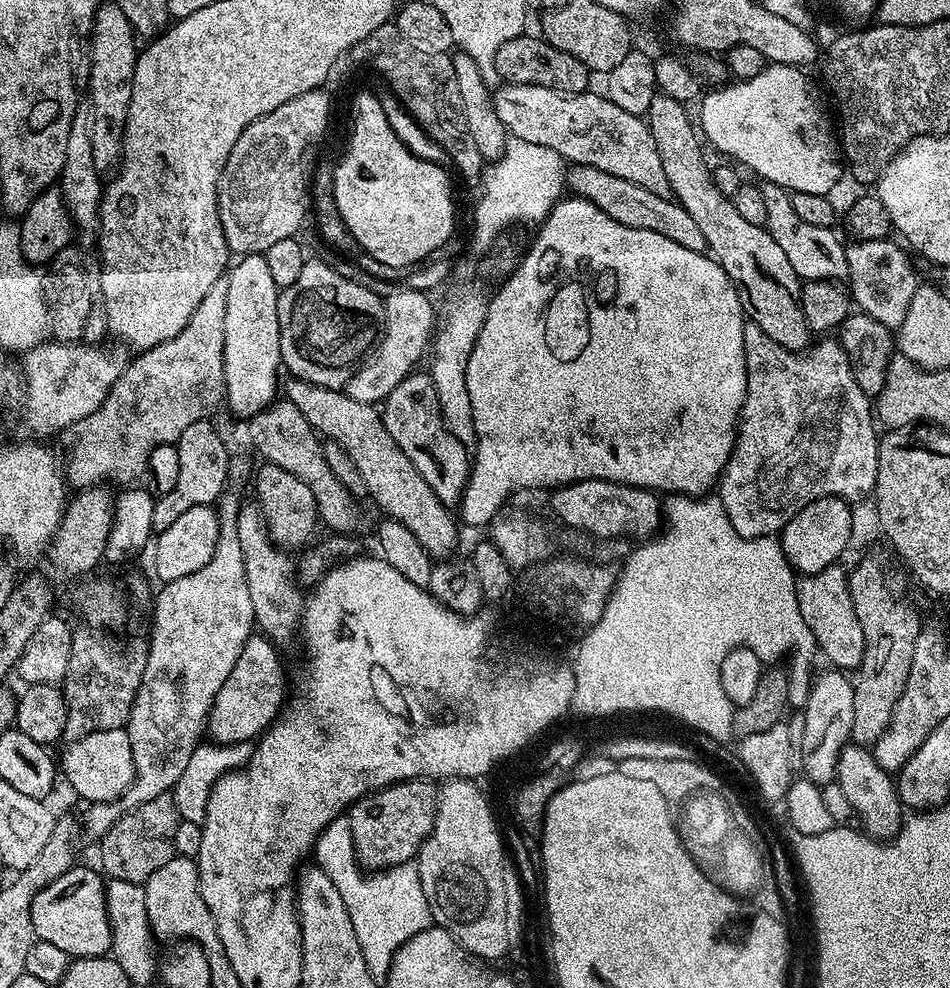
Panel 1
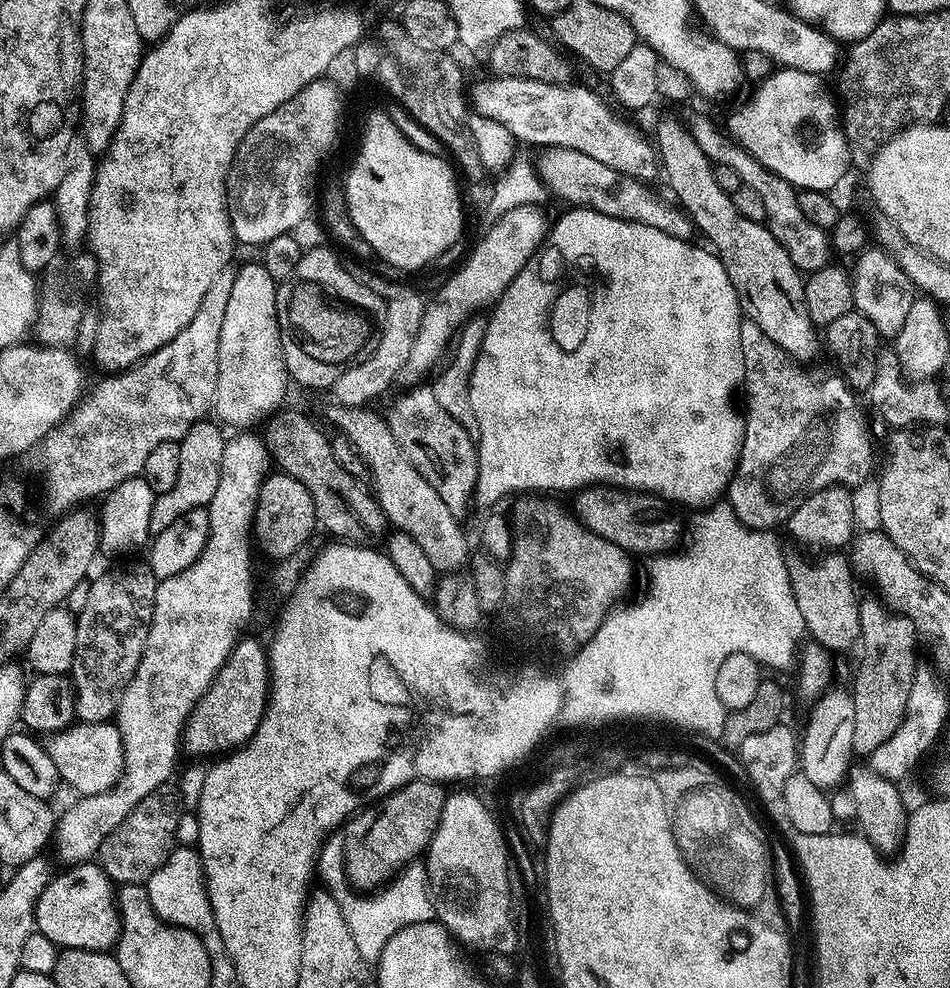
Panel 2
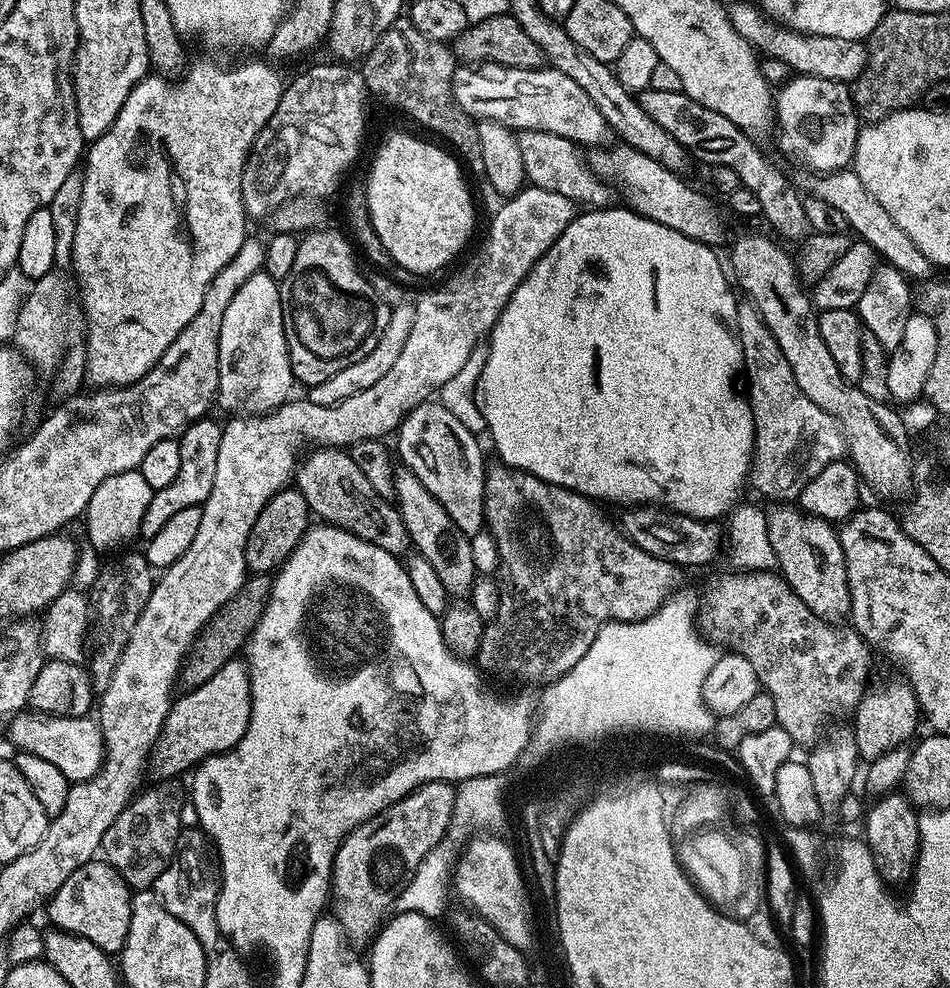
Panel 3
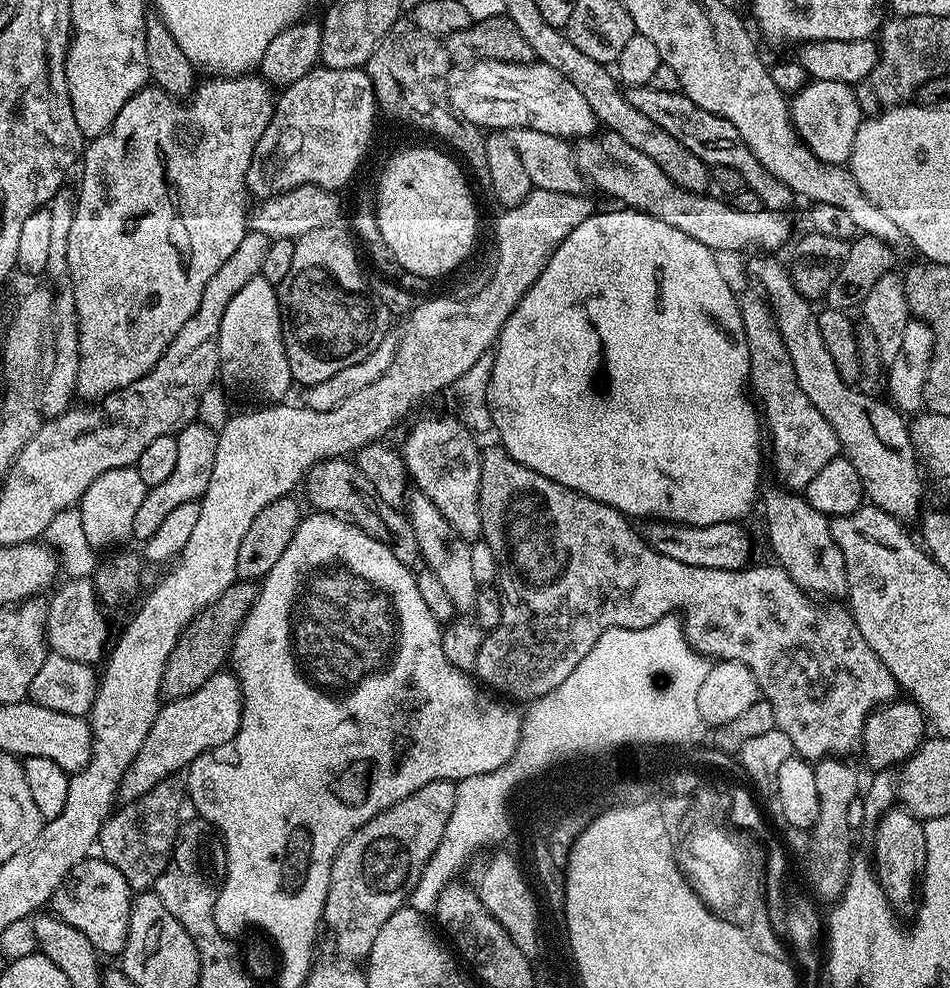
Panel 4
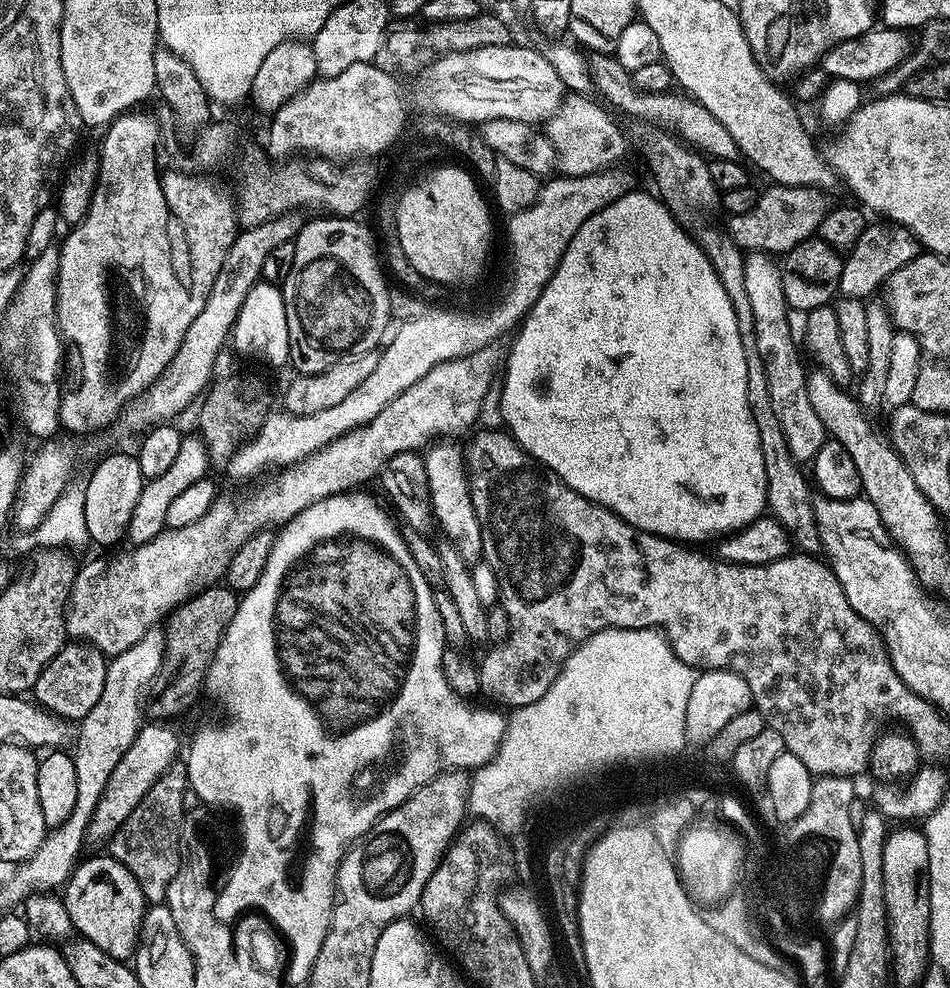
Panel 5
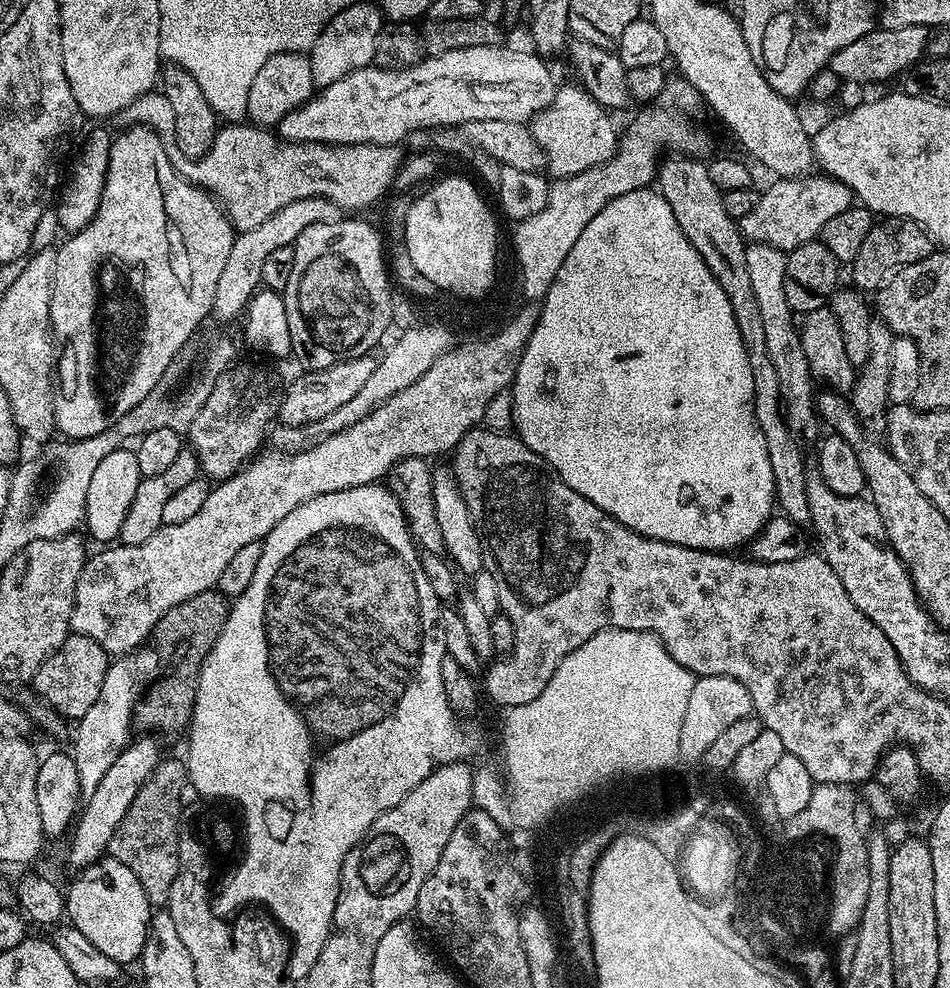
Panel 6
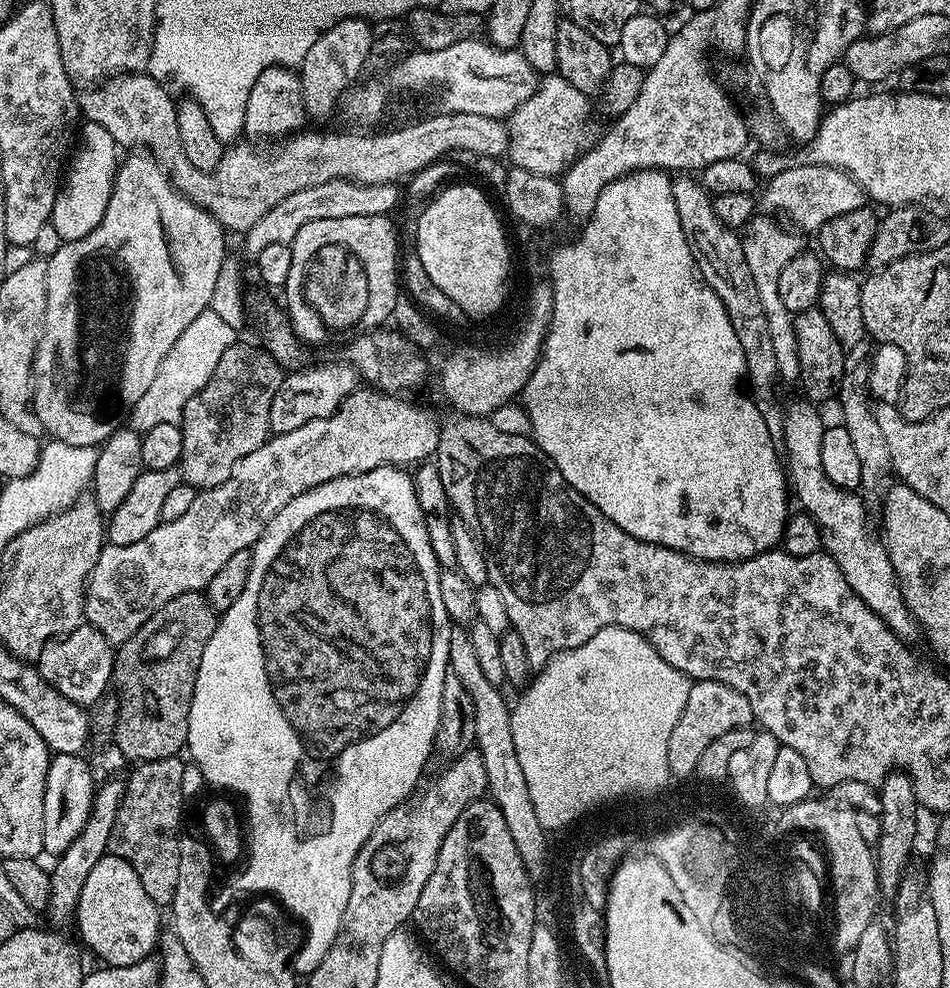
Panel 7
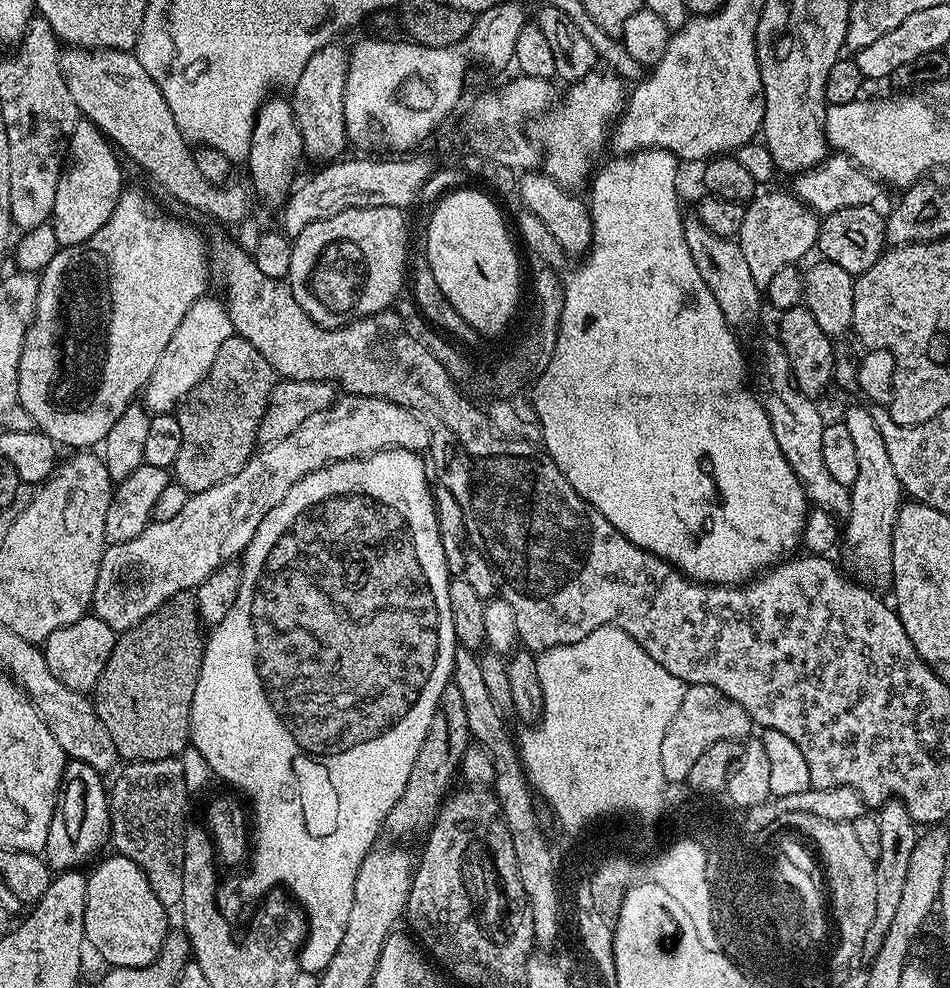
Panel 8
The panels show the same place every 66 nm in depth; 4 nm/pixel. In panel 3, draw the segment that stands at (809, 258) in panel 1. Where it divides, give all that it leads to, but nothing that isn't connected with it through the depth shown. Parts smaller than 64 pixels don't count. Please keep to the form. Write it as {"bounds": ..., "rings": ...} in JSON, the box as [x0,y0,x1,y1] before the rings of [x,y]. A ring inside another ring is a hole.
{"bounds":[638,88,810,242],"rings":[[[649,88],[639,93],[638,99],[642,110],[646,110],[646,114],[650,114],[650,118],[654,118],[654,122],[658,122],[658,126],[662,126],[666,134],[675,138],[691,155],[693,152],[705,166],[730,166],[734,174],[738,174],[742,187],[758,197],[763,219],[768,219],[769,226],[777,232],[775,235],[781,241],[800,242],[809,235],[810,229],[801,193],[796,193],[795,186],[788,181],[788,176],[782,169],[775,168],[760,153],[759,146],[752,141],[755,139],[749,133],[734,126],[730,118],[694,102],[694,98],[690,98],[684,91],[671,93]]]}

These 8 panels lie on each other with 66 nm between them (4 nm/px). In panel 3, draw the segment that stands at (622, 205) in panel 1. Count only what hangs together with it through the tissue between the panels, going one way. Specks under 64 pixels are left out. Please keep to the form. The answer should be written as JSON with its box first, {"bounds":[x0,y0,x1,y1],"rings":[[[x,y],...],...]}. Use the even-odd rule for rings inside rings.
{"bounds":[519,132,613,210],"rings":[[[520,132],[519,138],[522,146],[522,166],[531,187],[562,194],[562,198],[570,198],[573,205],[583,206],[588,210],[607,208],[613,203],[613,185],[602,180],[592,169],[589,157],[580,153],[583,152],[581,145],[558,134],[545,132]]]}

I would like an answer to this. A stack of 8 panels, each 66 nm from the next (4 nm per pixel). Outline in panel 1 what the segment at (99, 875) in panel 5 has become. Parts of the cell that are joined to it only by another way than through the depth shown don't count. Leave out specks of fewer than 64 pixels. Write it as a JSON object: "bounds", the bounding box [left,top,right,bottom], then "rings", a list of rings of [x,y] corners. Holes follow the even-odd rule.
{"bounds":[32,866,112,958],"rings":[[[73,866],[50,887],[41,890],[32,903],[32,925],[36,939],[59,944],[61,950],[72,958],[106,956],[112,951],[112,924],[108,921],[108,907],[104,901],[106,880],[93,868]],[[52,896],[60,901],[52,904]]]}

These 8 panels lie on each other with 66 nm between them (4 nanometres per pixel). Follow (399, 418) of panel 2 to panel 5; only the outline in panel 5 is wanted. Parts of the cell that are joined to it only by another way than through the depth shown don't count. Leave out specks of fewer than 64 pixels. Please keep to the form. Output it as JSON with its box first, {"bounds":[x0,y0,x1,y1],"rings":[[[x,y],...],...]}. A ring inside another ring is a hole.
{"bounds":[422,438,482,562],"rings":[[[448,438],[441,439],[436,442],[441,444],[433,443],[422,456],[426,482],[430,490],[432,514],[435,523],[440,523],[444,530],[443,535],[455,545],[462,558],[469,562],[476,562],[482,556],[482,526],[478,526],[478,514],[474,514],[474,502],[468,485],[465,449],[451,442],[453,441]]]}

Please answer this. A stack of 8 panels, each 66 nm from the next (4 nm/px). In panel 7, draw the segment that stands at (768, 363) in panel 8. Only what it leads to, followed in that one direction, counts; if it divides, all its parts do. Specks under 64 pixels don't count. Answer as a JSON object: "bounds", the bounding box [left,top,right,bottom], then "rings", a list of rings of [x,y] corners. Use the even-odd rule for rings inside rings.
{"bounds":[783,398,918,642],"rings":[[[801,398],[784,411],[784,443],[783,455],[786,457],[786,479],[801,509],[814,518],[820,529],[820,543],[823,551],[842,570],[850,590],[886,622],[886,626],[895,636],[905,642],[912,642],[918,636],[918,625],[910,614],[900,584],[896,581],[894,566],[888,557],[888,551],[879,539],[868,533],[868,512],[862,501],[856,497],[855,491],[839,488],[826,478],[826,470],[822,470],[822,434],[826,421],[820,417],[815,403]]]}

